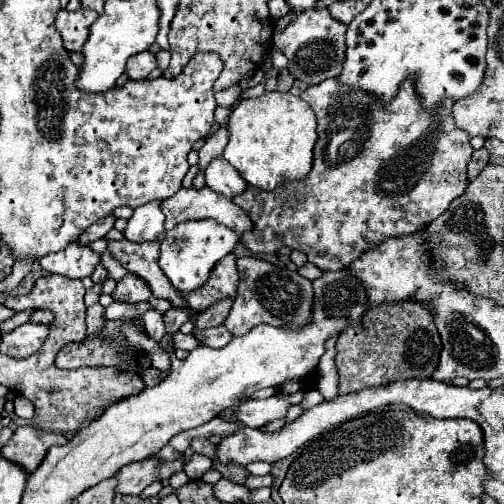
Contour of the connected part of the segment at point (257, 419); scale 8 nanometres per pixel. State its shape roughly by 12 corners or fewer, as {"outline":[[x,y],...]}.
{"outline":[[273,395],[263,401],[245,401],[237,419],[263,427],[283,419],[289,401]]}

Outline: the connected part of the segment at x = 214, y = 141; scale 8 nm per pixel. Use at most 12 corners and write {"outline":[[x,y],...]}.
{"outline":[[227,125],[207,139],[199,149],[199,169],[223,153],[227,145]]}

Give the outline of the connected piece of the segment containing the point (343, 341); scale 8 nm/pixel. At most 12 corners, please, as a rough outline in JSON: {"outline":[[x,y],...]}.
{"outline":[[425,305],[369,309],[337,339],[339,391],[431,379]]}

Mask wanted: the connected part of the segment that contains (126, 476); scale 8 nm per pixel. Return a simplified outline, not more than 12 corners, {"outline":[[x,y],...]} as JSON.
{"outline":[[157,455],[125,465],[117,493],[139,495],[157,479]]}

